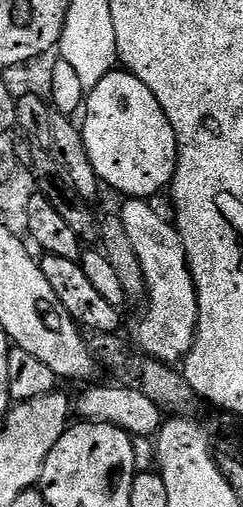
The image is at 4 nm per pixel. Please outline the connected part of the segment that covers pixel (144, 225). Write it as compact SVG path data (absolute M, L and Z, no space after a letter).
M126 198L122 203L125 204L119 210L119 218L123 221L123 229L127 229L131 249L135 249L135 257L141 266L141 275L145 279L143 291L147 299L149 295L149 311L143 312L141 320L134 325L132 342L135 347L137 342L136 350L140 354L159 363L173 365L184 360L193 348L197 332L197 317L194 314L197 309L197 286L193 284L176 226L170 220L160 219L146 200Z

